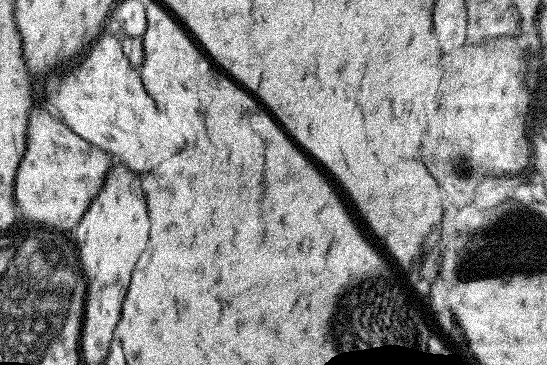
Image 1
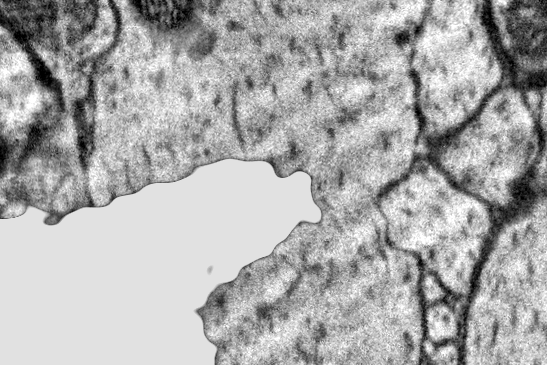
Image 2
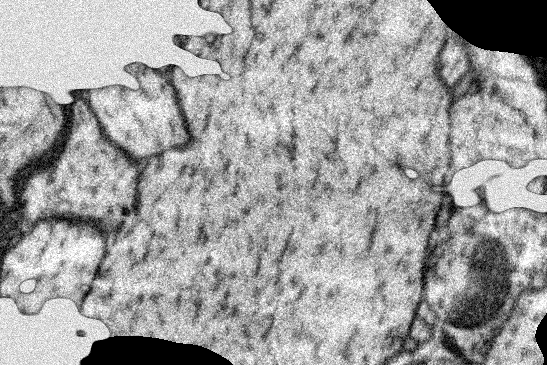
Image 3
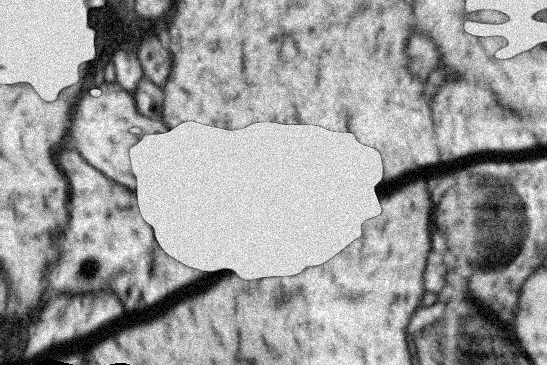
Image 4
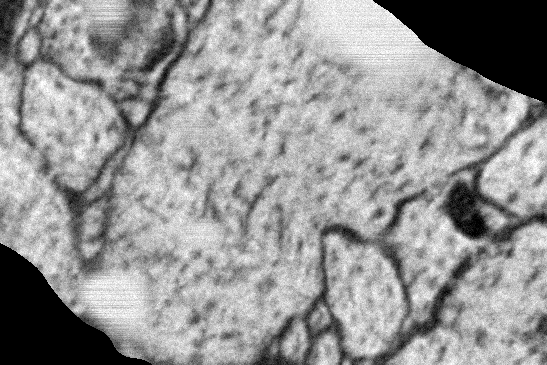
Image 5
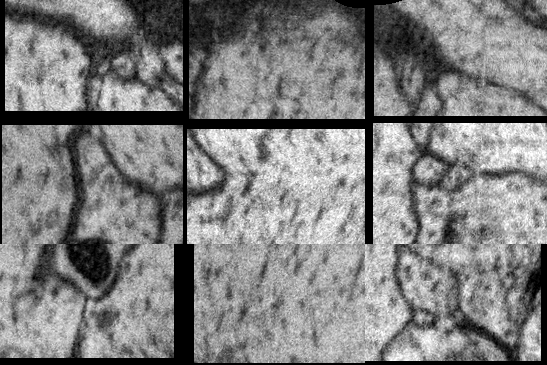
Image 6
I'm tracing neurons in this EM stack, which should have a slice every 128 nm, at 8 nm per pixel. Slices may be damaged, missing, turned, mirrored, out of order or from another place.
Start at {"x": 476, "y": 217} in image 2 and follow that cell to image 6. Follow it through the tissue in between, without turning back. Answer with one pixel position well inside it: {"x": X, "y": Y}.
{"x": 150, "y": 146}

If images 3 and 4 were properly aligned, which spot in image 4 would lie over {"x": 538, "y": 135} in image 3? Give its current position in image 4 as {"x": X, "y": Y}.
{"x": 528, "y": 114}

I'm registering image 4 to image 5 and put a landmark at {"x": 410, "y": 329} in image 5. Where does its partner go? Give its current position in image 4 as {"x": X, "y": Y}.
{"x": 73, "y": 147}

